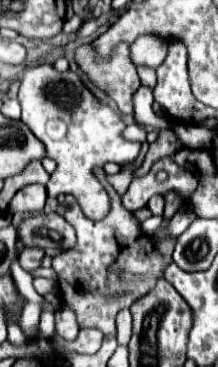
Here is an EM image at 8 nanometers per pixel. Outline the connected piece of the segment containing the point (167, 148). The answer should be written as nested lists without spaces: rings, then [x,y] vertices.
[[[171,128],[161,131],[157,141],[149,145],[147,155],[145,155],[145,161],[143,161],[143,165],[141,165],[139,169],[135,169],[133,177],[139,177],[139,175],[143,175],[143,173],[148,173],[149,169],[151,169],[151,165],[153,165],[157,159],[161,159],[163,155],[171,155],[171,153],[179,151],[181,147],[183,147],[183,145],[177,141],[177,136]]]

